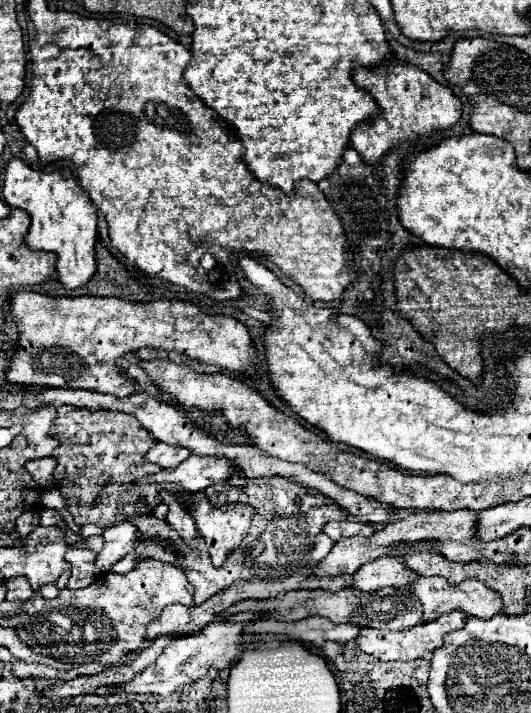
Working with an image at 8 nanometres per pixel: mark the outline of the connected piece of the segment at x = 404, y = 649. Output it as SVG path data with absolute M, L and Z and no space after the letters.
M452 610L432 622L408 628L408 630L400 630L400 632L392 632L392 630L374 630L374 628L364 628L360 632L360 636L356 638L356 644L362 652L372 654L374 658L380 660L400 660L400 662L408 662L408 660L418 660L426 654L432 654L436 648L440 648L444 644L444 636L452 630L458 630L464 626L466 614L460 610Z

